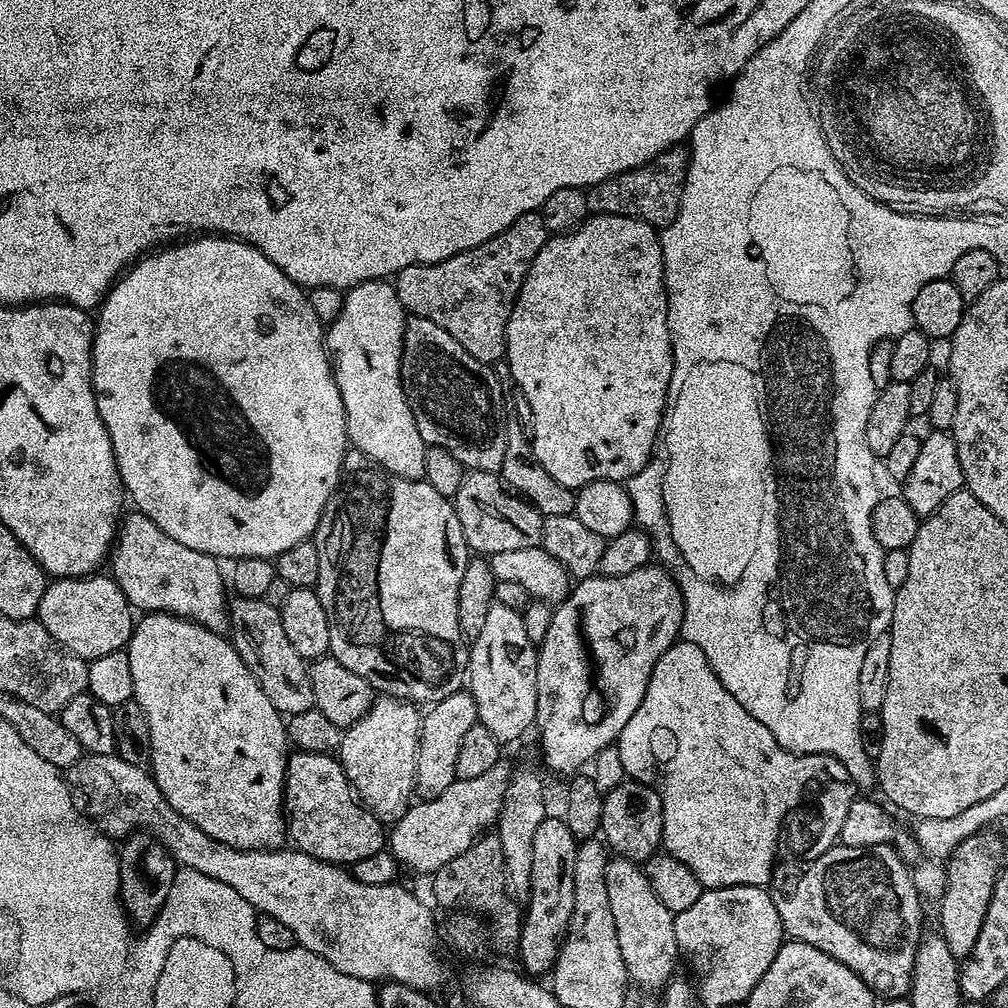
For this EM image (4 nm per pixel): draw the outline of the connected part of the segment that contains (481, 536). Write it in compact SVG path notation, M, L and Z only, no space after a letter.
M469 471L458 486L454 503L462 534L473 553L491 557L502 554L502 550L535 548L544 539L545 517L524 497L516 495L497 473Z

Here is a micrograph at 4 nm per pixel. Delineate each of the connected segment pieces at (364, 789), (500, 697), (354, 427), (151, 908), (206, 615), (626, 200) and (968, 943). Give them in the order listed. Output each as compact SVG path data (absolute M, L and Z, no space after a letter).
M381 695L358 722L343 729L338 759L357 800L381 826L397 824L414 803L422 712L407 700Z
M492 603L486 613L482 634L471 641L468 653L466 688L476 703L476 719L501 745L508 746L527 728L536 723L538 702L538 666L536 665L537 645L526 638L523 615L510 606Z
M387 279L367 280L358 286L347 289L344 292L344 305L342 306L342 314L338 314L338 318L326 328L326 347L328 350L328 359L332 362L332 373L336 379L338 390L342 394L342 406L346 414L346 430L348 438L353 449L357 448L364 456L369 456L371 463L377 468L384 468L390 474L401 476L407 480L418 480L424 475L424 450L425 442L422 434L418 434L418 426L414 422L414 414L408 405L408 399L404 393L404 387L400 381L400 359L402 358L402 342L404 341L404 321L406 313L402 302L398 298L395 287Z
M141 830L133 832L119 845L120 854L120 902L124 905L124 914L133 925L147 926L155 922L164 908L166 898L170 894L170 886L174 886L174 878L178 871L176 859L160 845L155 836Z
M132 510L127 516L128 513L119 525L116 543L110 553L110 565L112 564L110 575L122 590L122 594L126 594L128 603L133 609L144 614L171 612L172 615L180 616L183 620L193 620L211 632L227 633L230 596L226 591L225 573L223 576L219 566L216 565L219 564L217 557L207 556L198 550L190 550L190 546L182 546L182 542L170 538L170 534L166 534L149 516L139 511Z
M673 146L667 152L658 154L649 164L612 176L587 189L589 213L633 216L645 220L657 230L672 224L680 213L680 195L688 173L688 152L682 149L683 147Z
M981 830L966 838L947 857L948 884L938 899L940 905L940 925L938 931L957 958L967 958L972 954L974 942L978 942L978 930L986 918L990 906L996 878L1002 871L1000 848L992 830Z

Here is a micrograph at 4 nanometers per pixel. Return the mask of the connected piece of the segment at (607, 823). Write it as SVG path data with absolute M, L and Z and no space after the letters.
M625 778L618 786L604 793L600 832L605 845L619 859L645 862L662 848L662 798L650 784Z

